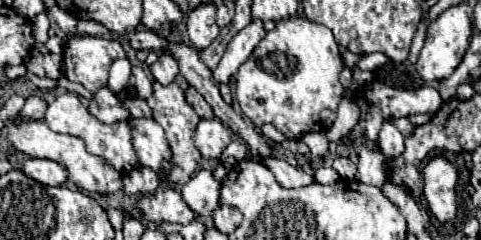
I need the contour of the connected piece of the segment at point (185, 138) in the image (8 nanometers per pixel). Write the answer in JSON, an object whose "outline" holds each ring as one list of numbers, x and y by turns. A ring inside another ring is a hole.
{"outline":[[178,75,168,87,160,85,160,83,154,83,154,93,152,97,148,99,148,105,152,107,154,111,154,121,160,123,166,131,166,137,168,137,168,143,172,147,172,153,174,153,174,161,176,161,176,167,172,169,170,173,170,183,172,185,184,185,188,183,188,179,194,175,194,171,200,167,202,163,202,157,200,157,200,151,196,149,194,145,194,129,200,121,200,117,196,115,196,111,186,103,184,99,184,91,188,87,188,81]]}

